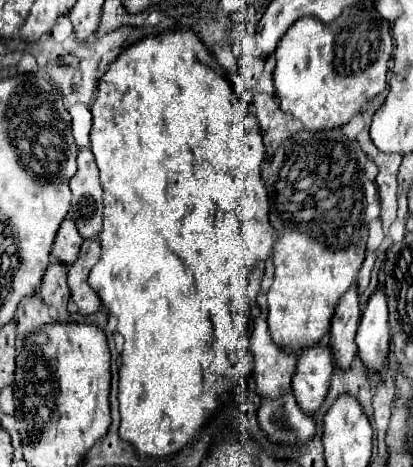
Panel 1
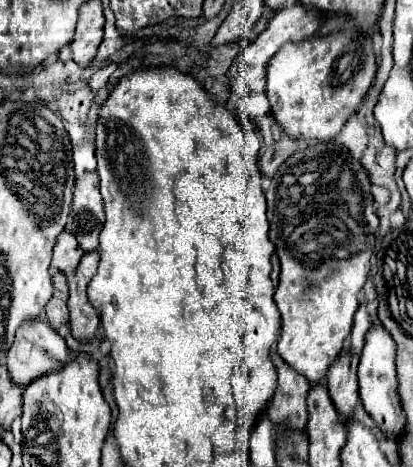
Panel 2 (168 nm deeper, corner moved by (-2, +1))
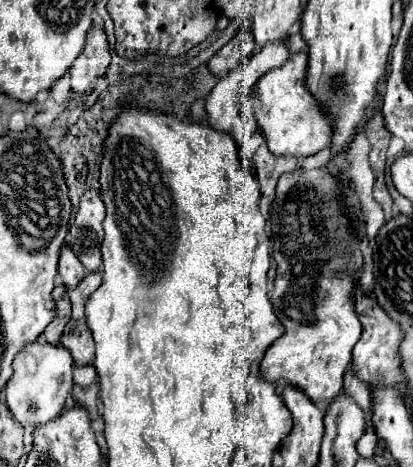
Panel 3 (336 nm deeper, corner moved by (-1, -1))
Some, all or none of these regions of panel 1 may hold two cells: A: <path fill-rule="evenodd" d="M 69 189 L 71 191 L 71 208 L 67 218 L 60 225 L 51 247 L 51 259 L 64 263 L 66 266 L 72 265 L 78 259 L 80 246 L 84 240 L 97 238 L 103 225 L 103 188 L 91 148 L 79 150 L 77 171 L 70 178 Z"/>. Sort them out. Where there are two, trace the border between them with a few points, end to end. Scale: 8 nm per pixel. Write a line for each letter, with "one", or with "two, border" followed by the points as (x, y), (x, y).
A: two, border (67, 218), (74, 223), (79, 233), (85, 239)

